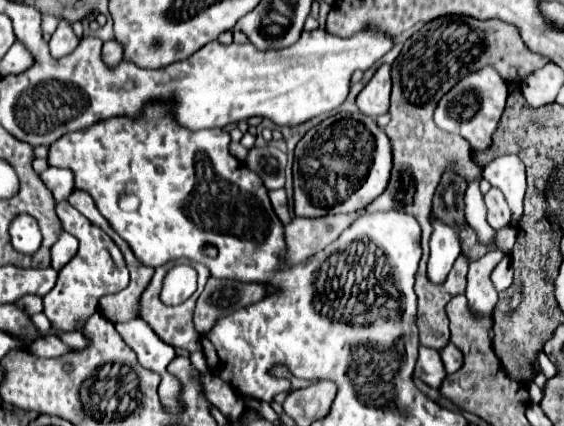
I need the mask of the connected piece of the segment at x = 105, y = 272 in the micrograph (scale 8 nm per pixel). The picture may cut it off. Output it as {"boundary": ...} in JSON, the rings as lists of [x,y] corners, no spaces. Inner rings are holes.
{"boundary":[[[69,202],[57,204],[57,216],[63,224],[63,230],[73,234],[79,240],[77,254],[59,270],[57,284],[43,298],[43,312],[51,322],[47,334],[58,335],[59,331],[75,331],[81,328],[83,320],[99,310],[99,298],[105,294],[121,292],[129,284],[129,270],[125,266],[121,250],[115,242],[93,222],[89,222],[79,210],[75,210]]]}

